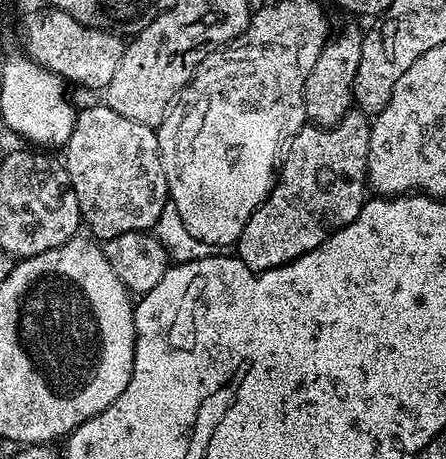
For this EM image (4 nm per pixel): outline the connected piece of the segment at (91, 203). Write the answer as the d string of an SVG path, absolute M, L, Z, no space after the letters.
M98 102L91 108L77 113L75 129L64 147L64 163L72 190L76 190L76 202L80 206L82 224L90 227L89 235L95 241L105 242L120 234L144 232L153 229L168 202L166 175L162 169L162 155L158 149L157 131L140 122L131 122L116 114L105 102Z

